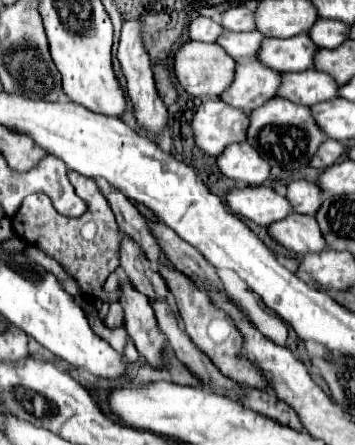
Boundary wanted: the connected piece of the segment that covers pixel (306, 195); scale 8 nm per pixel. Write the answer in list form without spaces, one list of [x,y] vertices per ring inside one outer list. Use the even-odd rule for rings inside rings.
[[[290,181],[286,187],[286,199],[290,199],[292,211],[302,215],[314,215],[322,205],[322,189],[318,183]]]

